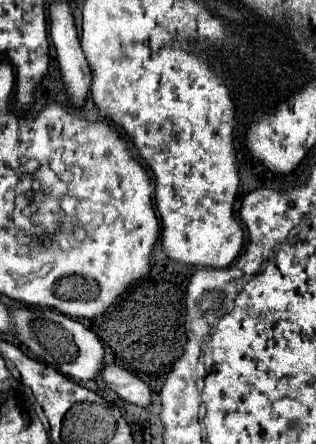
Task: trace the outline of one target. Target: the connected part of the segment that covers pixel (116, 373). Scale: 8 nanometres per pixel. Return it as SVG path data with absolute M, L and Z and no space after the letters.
M107 364L101 370L101 378L105 384L117 392L123 400L137 404L137 406L149 406L151 404L151 390L149 386L133 376L129 370L117 366L117 364Z

